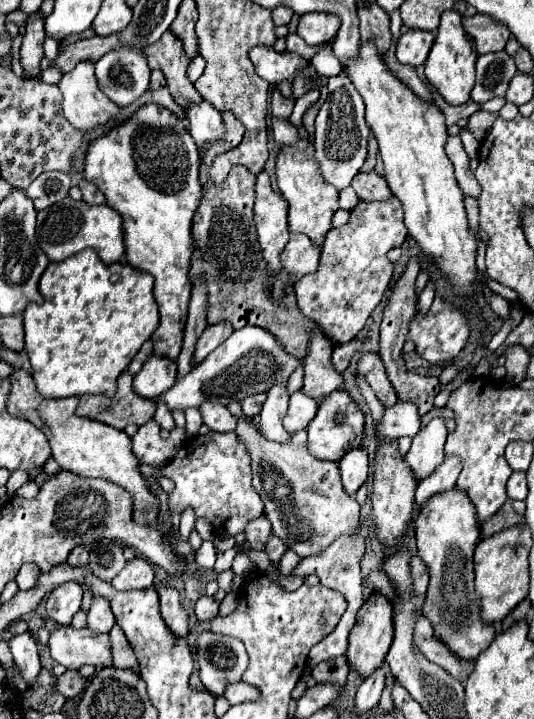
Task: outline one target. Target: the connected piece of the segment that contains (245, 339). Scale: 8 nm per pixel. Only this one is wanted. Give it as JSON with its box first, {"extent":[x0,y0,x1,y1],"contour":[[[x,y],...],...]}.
{"extent":[156,326,298,410],"contour":[[[244,326],[234,330],[232,336],[222,342],[212,354],[208,354],[188,376],[180,378],[170,390],[160,394],[156,402],[166,402],[170,410],[186,410],[188,406],[198,408],[204,400],[212,400],[228,406],[230,402],[242,402],[246,396],[256,392],[268,392],[278,382],[288,380],[288,376],[298,366],[298,358],[286,354],[270,332],[256,326]]]}

